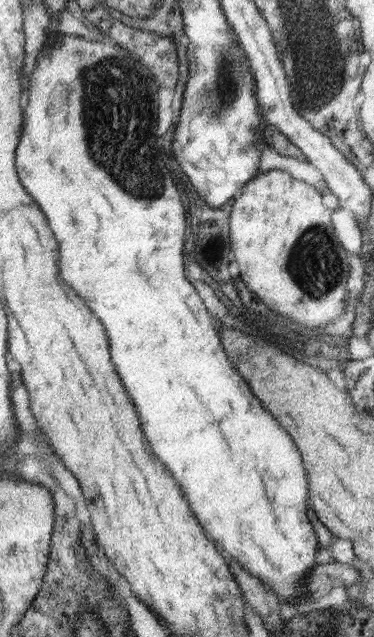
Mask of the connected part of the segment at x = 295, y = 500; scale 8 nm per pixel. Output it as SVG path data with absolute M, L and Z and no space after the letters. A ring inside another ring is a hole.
M62 34L55 43L42 45L38 51L36 66L25 78L28 79L27 93L28 106L25 110L25 119L22 123L22 139L16 151L16 168L19 179L24 188L40 200L40 208L48 212L48 220L52 220L52 230L56 232L56 240L60 240L59 272L64 272L64 280L88 304L92 304L92 312L104 320L108 328L108 340L112 340L112 360L116 360L115 368L120 368L120 376L124 376L124 384L128 384L128 392L132 392L132 400L136 400L136 409L142 418L142 428L146 432L147 440L155 451L155 455L171 469L175 480L182 486L191 505L192 512L199 519L211 539L216 542L222 553L232 556L234 562L242 564L242 568L251 572L256 578L263 580L279 596L282 604L295 603L303 595L303 580L311 570L318 566L316 557L320 547L317 544L316 533L312 524L308 522L308 502L310 500L306 465L303 464L302 453L295 441L288 436L288 432L278 424L278 420L260 404L260 400L250 392L250 386L244 378L236 372L230 364L228 356L222 350L218 332L212 324L212 316L208 314L202 298L196 294L194 286L184 278L184 240L186 240L186 222L184 222L184 206L176 184L172 182L170 170L162 164L160 150L156 144L156 82L154 75L150 76L148 66L144 66L139 58L118 45L108 45L101 39L77 37L71 34Z

